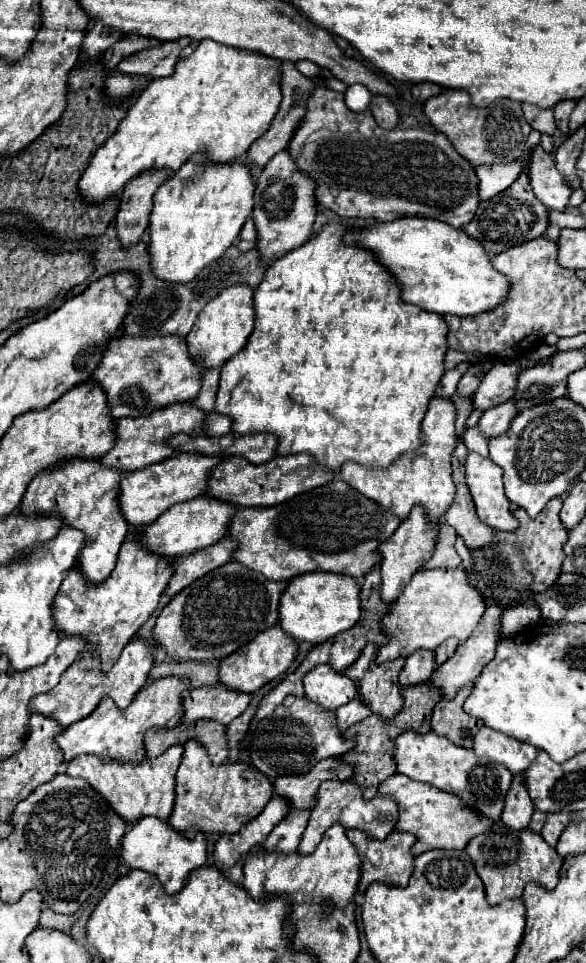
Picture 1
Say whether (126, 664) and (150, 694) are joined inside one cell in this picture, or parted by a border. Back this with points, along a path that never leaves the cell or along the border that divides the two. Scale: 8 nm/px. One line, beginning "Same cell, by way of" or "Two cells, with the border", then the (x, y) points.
Two cells, with the border (73, 725), (73, 723), (82, 721), (85, 717), (91, 715), (103, 697), (110, 697), (119, 709), (126, 709), (133, 702), (135, 695), (148, 682)

